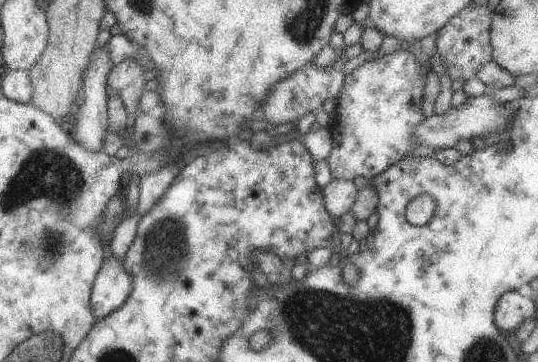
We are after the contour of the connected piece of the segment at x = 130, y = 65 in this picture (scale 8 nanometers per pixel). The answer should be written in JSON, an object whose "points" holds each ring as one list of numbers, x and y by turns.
{"points":[[128,59,112,65,105,80,105,91,107,92,107,98,108,94,116,95,118,98,121,98,129,124,131,124,136,118,136,115,140,113,137,109,137,103,140,94,142,94,141,90,143,89,143,84,145,83,142,73,142,67,135,61]]}

